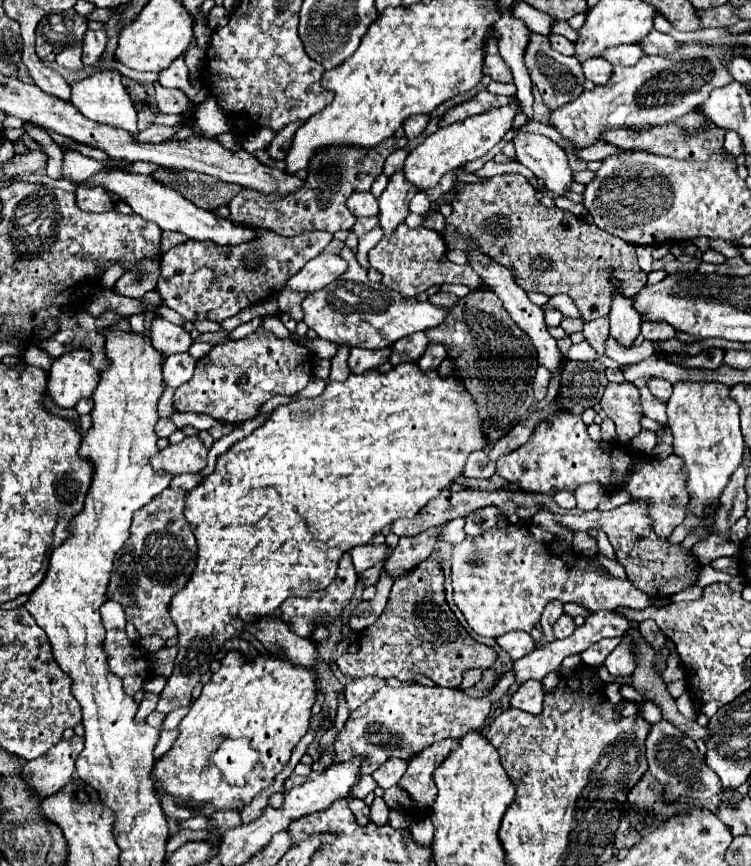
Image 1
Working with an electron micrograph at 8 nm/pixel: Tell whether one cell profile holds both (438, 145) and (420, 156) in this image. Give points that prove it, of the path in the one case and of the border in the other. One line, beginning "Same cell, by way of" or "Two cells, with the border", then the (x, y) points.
Same cell, by way of (429, 150)

